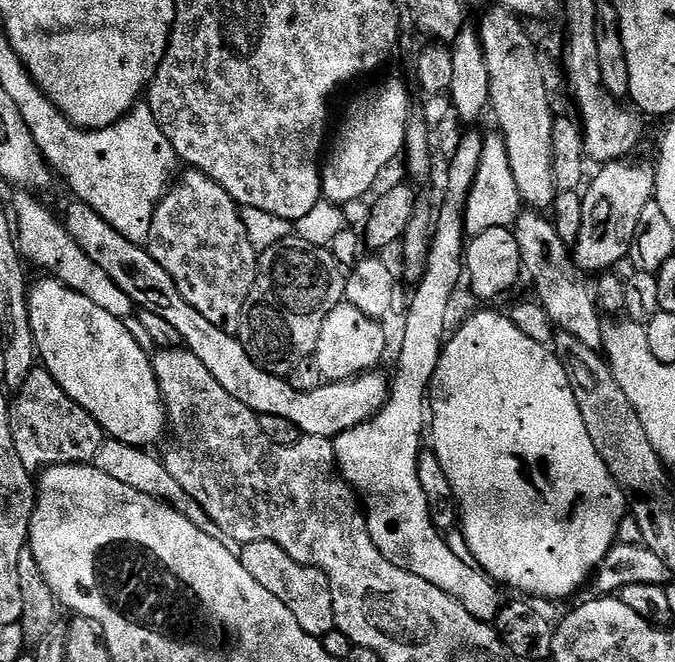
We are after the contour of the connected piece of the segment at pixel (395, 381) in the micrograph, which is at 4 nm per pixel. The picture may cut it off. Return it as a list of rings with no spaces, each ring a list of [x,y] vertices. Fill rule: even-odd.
[[[468,132],[452,156],[452,165],[448,168],[448,193],[444,196],[440,216],[438,212],[434,220],[428,265],[415,285],[416,293],[404,320],[400,353],[396,356],[396,377],[391,377],[388,401],[366,422],[341,432],[334,443],[340,475],[358,493],[366,509],[368,529],[380,553],[394,562],[394,566],[418,578],[426,578],[426,582],[450,594],[450,598],[474,614],[476,620],[492,622],[500,613],[501,589],[491,576],[473,566],[463,555],[460,557],[444,541],[447,540],[445,533],[434,526],[426,494],[422,494],[422,482],[418,482],[420,439],[426,436],[426,405],[430,400],[436,363],[446,343],[444,327],[448,324],[448,311],[450,314],[454,308],[459,276],[463,272],[470,274],[470,286],[480,302],[506,295],[522,276],[518,238],[512,228],[495,228],[473,236],[467,241],[468,249],[464,252],[464,204],[474,186],[483,149],[484,136]]]

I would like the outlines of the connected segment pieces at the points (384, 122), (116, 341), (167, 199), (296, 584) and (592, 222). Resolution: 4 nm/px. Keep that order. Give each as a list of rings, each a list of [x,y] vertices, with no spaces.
[[[384,80],[377,88],[360,92],[349,102],[340,133],[333,144],[331,141],[330,151],[322,164],[320,190],[323,199],[347,206],[351,200],[362,199],[375,186],[384,167],[403,153],[406,126],[412,116],[411,102],[408,88],[400,80]]]
[[[40,278],[31,285],[28,294],[28,317],[30,330],[36,339],[36,351],[39,363],[51,374],[92,417],[99,422],[100,427],[113,440],[121,440],[123,444],[133,444],[135,448],[143,449],[152,446],[160,435],[166,432],[168,414],[164,411],[164,399],[160,396],[160,387],[154,374],[152,356],[144,353],[142,345],[136,341],[136,336],[127,328],[121,317],[102,310],[95,302],[90,302],[82,294],[70,290],[55,278]]]
[[[184,171],[179,173],[178,179],[158,202],[150,222],[146,247],[154,262],[158,262],[158,266],[162,266],[170,278],[174,278],[174,286],[178,286],[182,298],[186,298],[186,302],[190,302],[190,306],[194,306],[202,318],[236,334],[240,330],[246,298],[250,298],[250,290],[254,286],[258,253],[248,237],[241,205],[205,172]]]
[[[269,540],[245,544],[239,549],[238,555],[242,566],[246,566],[247,573],[288,607],[290,614],[298,618],[298,626],[302,626],[306,634],[323,638],[337,631],[330,582],[321,568],[313,568],[309,563],[294,562],[294,558],[290,558],[290,554],[282,550],[282,546]]]
[[[613,162],[603,165],[592,185],[583,189],[582,230],[574,245],[575,266],[581,273],[604,274],[615,264],[629,259],[634,234],[638,234],[638,218],[642,209],[653,203],[656,191],[655,167],[639,168],[632,162]]]

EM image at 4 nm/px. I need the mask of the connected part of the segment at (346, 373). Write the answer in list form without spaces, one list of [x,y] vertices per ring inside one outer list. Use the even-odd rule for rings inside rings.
[[[341,302],[322,322],[322,334],[318,334],[318,346],[314,358],[318,362],[318,370],[322,370],[325,381],[350,380],[364,372],[371,372],[384,356],[388,348],[388,340],[384,337],[385,325],[378,320],[371,320],[358,306]]]

